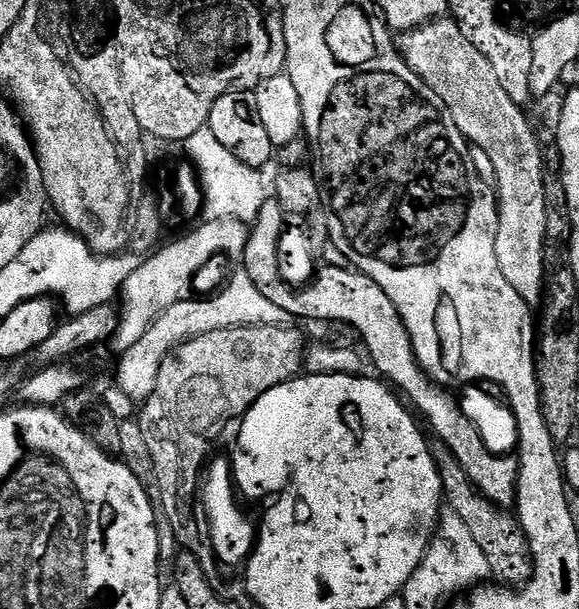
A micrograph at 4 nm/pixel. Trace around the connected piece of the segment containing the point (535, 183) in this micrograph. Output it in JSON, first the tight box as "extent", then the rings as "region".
{"extent":[400,17,546,308],"region":[[[439,17],[431,22],[423,23],[421,27],[414,28],[413,31],[405,32],[400,39],[400,54],[405,59],[407,65],[411,67],[422,80],[429,85],[436,93],[436,97],[440,97],[440,101],[444,101],[444,105],[448,109],[448,113],[452,113],[452,121],[456,121],[456,129],[460,129],[460,133],[466,139],[467,143],[478,147],[486,154],[486,159],[490,162],[490,167],[494,170],[494,175],[498,178],[496,182],[496,198],[498,201],[498,232],[496,233],[496,261],[500,265],[500,273],[504,273],[504,281],[508,281],[508,285],[512,285],[512,289],[516,289],[516,293],[520,293],[520,297],[524,297],[524,301],[531,307],[537,308],[542,301],[542,290],[544,289],[544,281],[546,274],[544,273],[544,241],[546,240],[546,218],[544,217],[544,177],[542,176],[542,149],[540,146],[539,136],[534,136],[534,131],[530,128],[530,123],[526,120],[526,115],[519,104],[512,101],[512,97],[508,97],[508,93],[504,93],[500,81],[496,81],[496,73],[492,73],[492,65],[488,65],[488,61],[484,61],[484,53],[480,53],[480,49],[476,49],[476,45],[472,45],[472,41],[468,41],[468,37],[464,37],[464,33],[459,29],[457,23],[450,17]]]}

